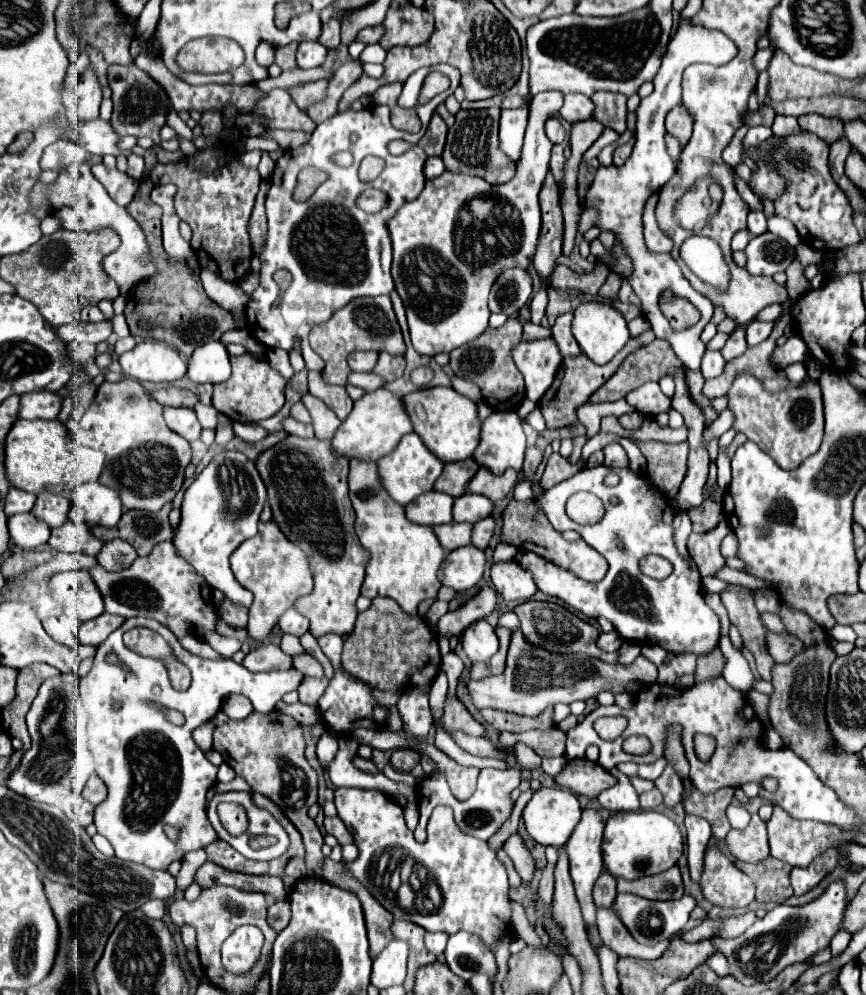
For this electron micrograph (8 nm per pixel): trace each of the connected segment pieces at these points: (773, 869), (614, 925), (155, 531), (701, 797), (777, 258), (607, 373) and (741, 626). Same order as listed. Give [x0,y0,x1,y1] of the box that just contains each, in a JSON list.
[[734,857,792,903],[596,907,672,959],[92,503,172,557],[684,787,734,841],[746,231,796,275],[540,331,654,429],[720,585,774,681]]

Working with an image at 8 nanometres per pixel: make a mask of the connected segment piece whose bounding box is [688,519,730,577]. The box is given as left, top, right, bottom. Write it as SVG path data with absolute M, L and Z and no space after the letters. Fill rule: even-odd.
M726 519L720 521L716 531L708 535L690 533L688 537L688 553L696 563L702 577L716 577L716 573L726 565L724 557L720 555L720 541L730 533L730 525Z

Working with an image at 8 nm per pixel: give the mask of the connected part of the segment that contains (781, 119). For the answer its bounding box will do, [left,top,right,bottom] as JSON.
[772,115,800,135]

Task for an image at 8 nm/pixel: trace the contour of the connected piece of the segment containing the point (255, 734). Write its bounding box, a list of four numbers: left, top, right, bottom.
[214,711,324,879]

